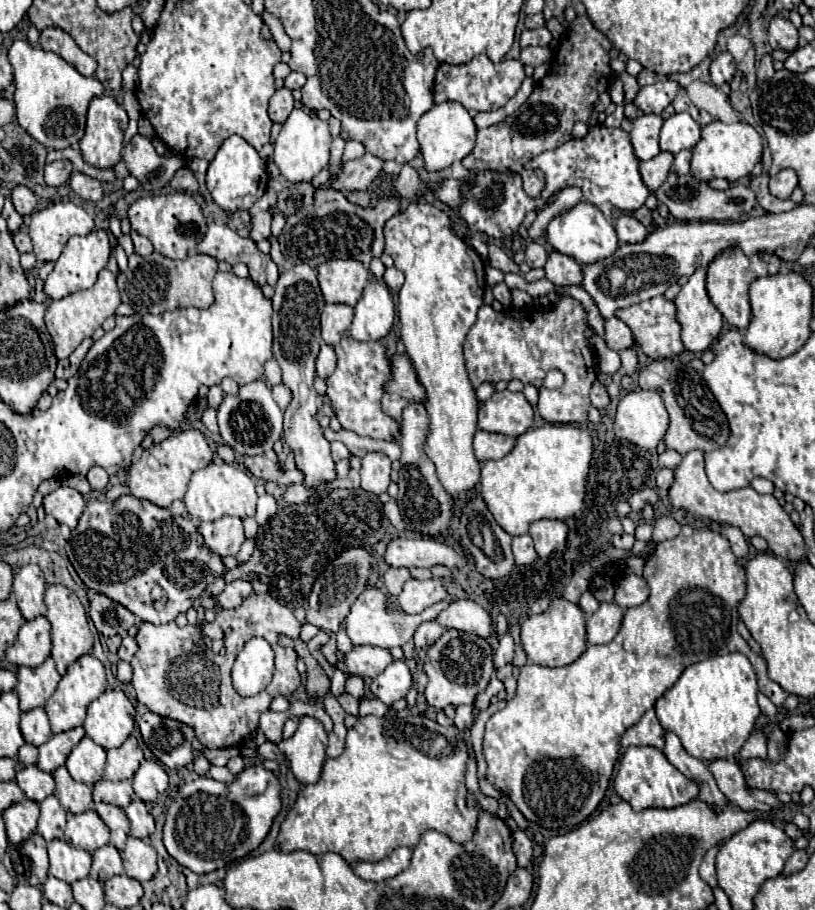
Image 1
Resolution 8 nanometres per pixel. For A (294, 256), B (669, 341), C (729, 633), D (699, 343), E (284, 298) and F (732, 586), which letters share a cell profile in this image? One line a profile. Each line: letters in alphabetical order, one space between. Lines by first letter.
A
B
C F
D
E

